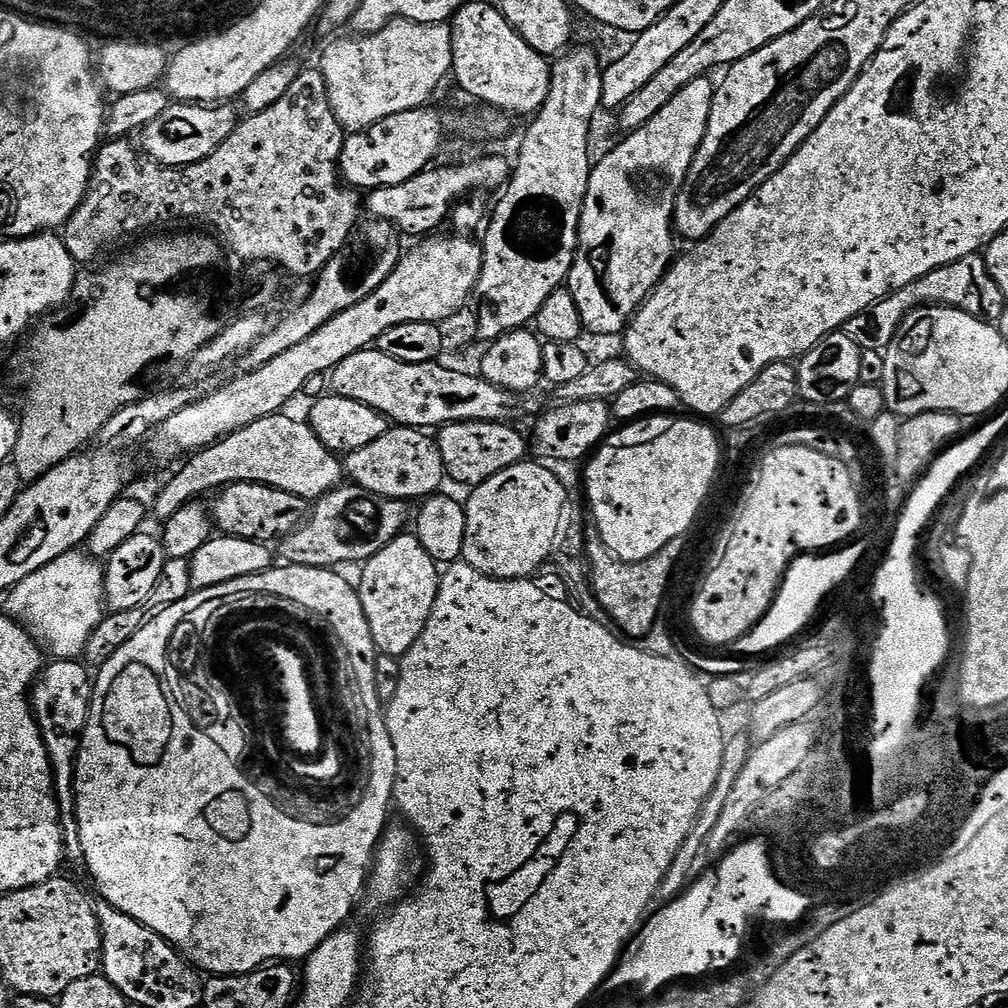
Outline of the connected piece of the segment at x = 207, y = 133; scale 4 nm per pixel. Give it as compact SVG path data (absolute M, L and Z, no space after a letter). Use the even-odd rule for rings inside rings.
M172 102L162 114L150 121L139 133L139 147L145 156L167 168L184 168L186 165L197 164L198 161L214 154L230 134L234 134L238 123L238 115L233 105L221 102L215 106L206 104L185 104Z

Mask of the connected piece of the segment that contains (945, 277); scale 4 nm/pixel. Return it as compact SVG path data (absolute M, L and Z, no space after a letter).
M983 255L967 256L958 262L950 262L946 266L938 266L938 270L930 270L922 278L910 282L910 286L902 286L902 290L891 292L874 306L870 306L862 314L850 318L845 322L842 331L860 347L865 354L883 354L892 339L896 337L898 326L915 308L925 306L939 306L941 308L957 308L988 324L996 324L1006 310L1006 297L1002 290L990 278L990 270L986 270Z

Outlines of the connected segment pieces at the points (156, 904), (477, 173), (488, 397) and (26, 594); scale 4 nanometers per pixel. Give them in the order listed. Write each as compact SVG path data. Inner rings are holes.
M273 566L265 572L250 574L248 577L234 578L222 585L210 586L206 589L198 589L189 592L182 602L174 602L174 606L166 606L155 613L156 617L145 619L140 628L110 658L110 662L103 664L94 676L92 690L92 708L88 711L88 721L84 727L84 735L80 738L80 753L76 755L76 778L74 781L74 811L76 813L76 825L80 835L80 855L82 864L88 867L96 888L100 891L99 899L103 903L114 906L114 910L122 910L130 918L134 918L142 926L154 930L163 940L168 941L189 964L195 966L201 973L213 976L241 976L247 972L253 972L255 968L262 968L269 962L299 962L307 961L309 954L318 950L326 938L330 938L335 932L341 931L348 920L348 915L356 908L356 899L366 892L366 885L370 875L370 869L374 863L376 845L380 843L380 837L384 835L384 829L389 823L388 804L393 803L396 790L396 759L394 758L394 746L390 743L390 730L384 721L385 705L378 698L378 686L376 685L375 668L378 667L378 658L381 653L376 644L350 644L356 640L374 640L374 634L370 634L370 622L366 622L366 610L362 610L360 594L355 583L352 584L344 576L339 576L336 568L301 568L299 566ZM244 588L260 588L260 592L272 592L276 596L285 596L296 600L296 604L304 604L308 608L316 608L316 612L330 614L330 618L336 622L336 632L342 635L344 643L348 645L348 652L352 652L352 664L356 664L356 676L360 676L360 688L364 688L364 700L368 700L368 712L372 712L372 752L375 753L375 771L372 775L371 789L363 806L356 809L355 814L348 817L345 823L336 827L323 827L317 824L309 827L308 824L295 823L286 818L275 806L270 806L268 800L256 791L255 784L240 776L238 769L232 768L228 760L212 744L212 740L206 740L203 727L186 718L185 712L180 709L180 704L168 693L169 680L164 677L166 661L164 661L164 649L168 643L174 640L180 632L182 618L186 618L187 612L194 612L196 604L204 600L212 600L212 596L228 596L228 592L244 592Z
M476 156L468 163L449 163L448 168L436 168L429 166L424 171L418 173L414 178L402 182L398 186L386 186L385 188L374 188L366 196L366 212L376 220L385 220L392 223L405 237L416 236L424 238L429 234L435 233L440 223L447 221L450 216L450 209L457 202L471 197L473 194L484 194L480 192L492 192L503 189L507 185L510 177L510 164L500 156Z
M374 346L350 354L350 358L342 358L342 362L332 369L330 379L331 395L354 398L354 402L362 402L378 410L378 414L402 428L439 430L445 424L471 420L516 422L519 416L535 417L541 411L536 394L521 394L499 388L484 380L480 374L471 376L468 372L455 372L447 368L444 362L398 362L398 358L382 354Z
M80 550L67 552L42 566L42 570L34 570L30 578L22 578L7 593L6 600L7 615L20 621L37 644L53 652L55 659L80 660L86 642L90 642L90 634L94 634L98 622L106 615L104 564Z

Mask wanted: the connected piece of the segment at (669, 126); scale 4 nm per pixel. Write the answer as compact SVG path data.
M703 75L690 82L674 98L670 98L670 102L666 102L654 118L629 131L617 148L610 149L600 161L597 159L591 165L589 188L581 210L579 244L566 281L566 287L574 294L574 302L578 302L578 314L582 314L582 322L589 333L619 337L672 266L672 215L678 194L686 182L686 174L706 134L714 91L713 81L708 79L707 75Z

